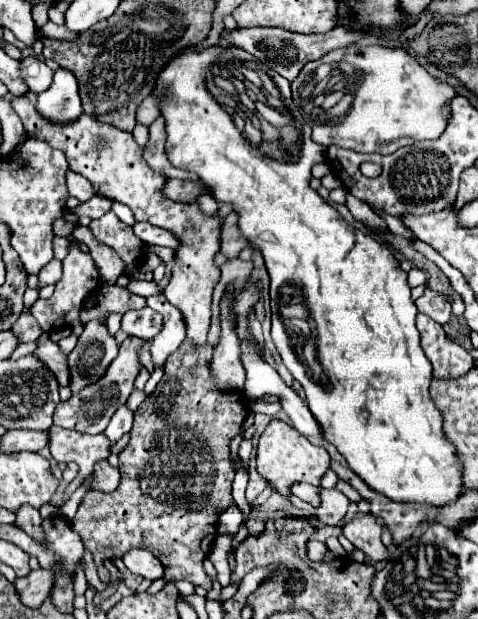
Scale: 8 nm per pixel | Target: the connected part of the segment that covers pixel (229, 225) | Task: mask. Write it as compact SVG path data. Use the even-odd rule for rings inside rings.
M236 213L228 215L222 221L222 231L220 231L220 253L228 259L238 257L238 253L248 245L246 237L238 231L236 227Z

